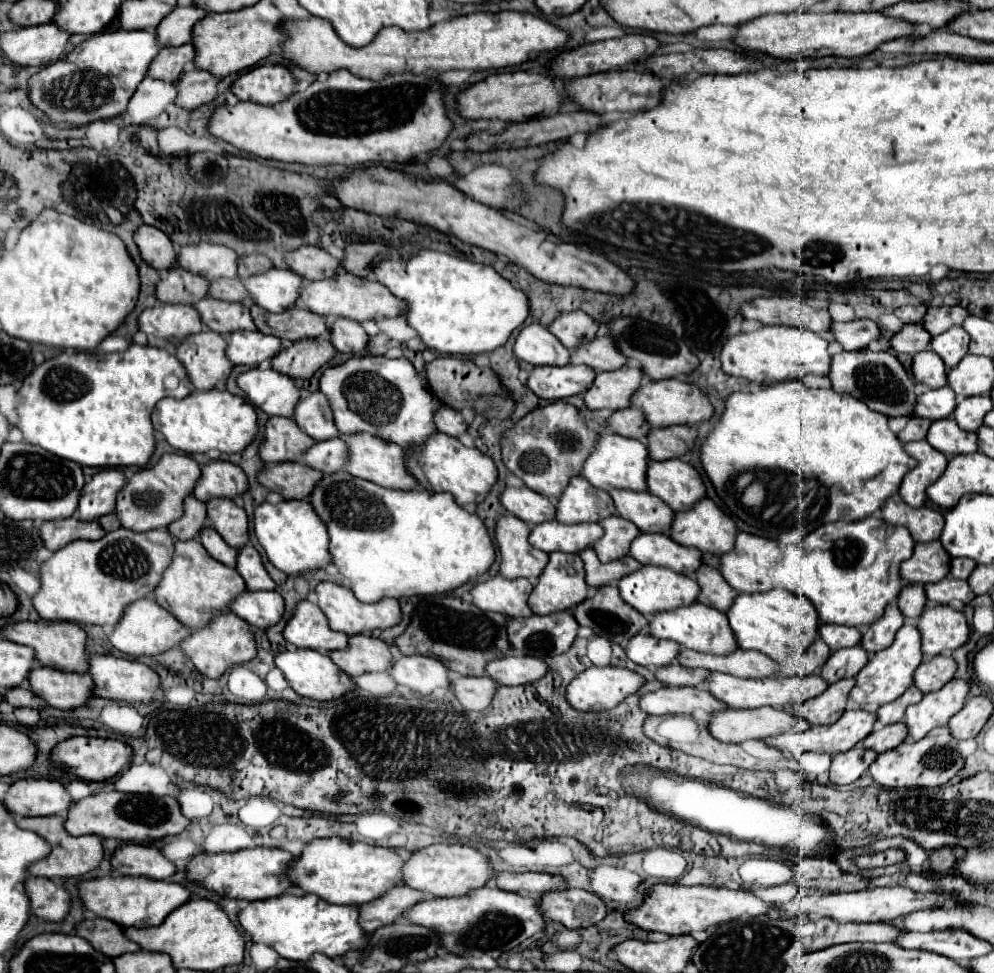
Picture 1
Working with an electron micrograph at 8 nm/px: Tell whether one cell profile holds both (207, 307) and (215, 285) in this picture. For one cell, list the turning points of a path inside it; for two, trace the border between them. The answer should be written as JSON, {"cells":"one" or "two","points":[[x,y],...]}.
{"cells":"two","points":[[207,295],[218,300],[225,300],[230,302],[240,301],[251,304]]}

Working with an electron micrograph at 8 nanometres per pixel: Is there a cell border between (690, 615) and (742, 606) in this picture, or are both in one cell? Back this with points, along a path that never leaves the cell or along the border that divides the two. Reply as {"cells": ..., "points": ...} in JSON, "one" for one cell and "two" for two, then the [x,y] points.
{"cells":"two","points":[[725,612],[727,623],[730,625],[731,633],[734,633],[736,644],[739,647]]}

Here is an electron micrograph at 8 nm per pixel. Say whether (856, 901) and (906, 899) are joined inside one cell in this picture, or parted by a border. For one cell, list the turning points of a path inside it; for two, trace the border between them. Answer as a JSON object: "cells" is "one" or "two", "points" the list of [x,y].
{"cells":"one","points":[[881,899]]}

